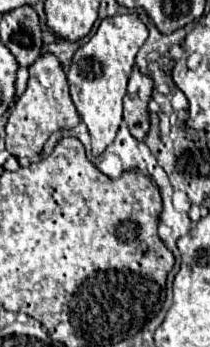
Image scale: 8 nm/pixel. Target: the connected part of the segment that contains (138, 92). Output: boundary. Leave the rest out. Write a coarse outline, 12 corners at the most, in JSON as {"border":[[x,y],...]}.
{"border":[[131,72],[123,118],[133,138],[149,132],[153,80]]}

